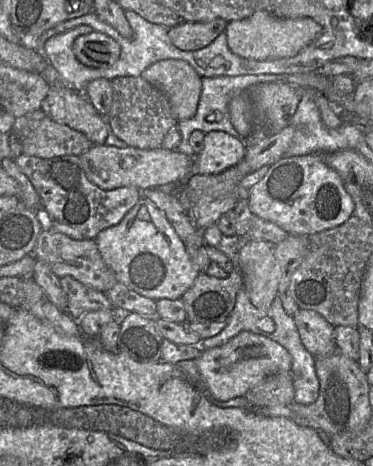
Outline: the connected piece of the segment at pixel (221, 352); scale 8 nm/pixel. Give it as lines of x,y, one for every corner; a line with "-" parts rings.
242,331
222,346
202,350
196,359
201,382
208,395
217,401
243,397
266,377
291,370
292,357
277,342
260,334

